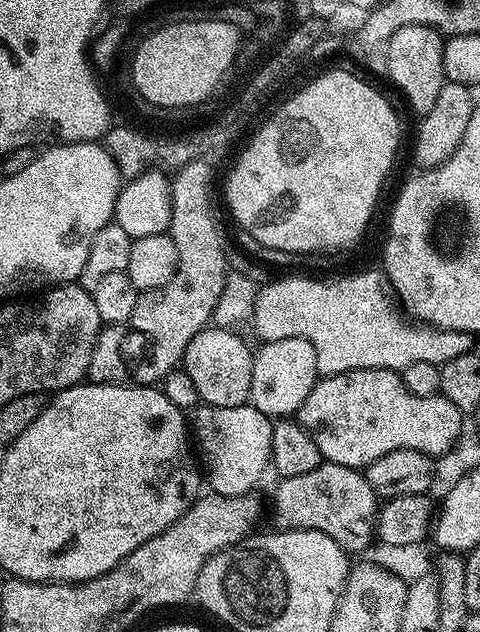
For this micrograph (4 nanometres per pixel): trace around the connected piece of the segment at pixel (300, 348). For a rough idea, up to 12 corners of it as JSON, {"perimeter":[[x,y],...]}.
{"perimeter":[[300,337],[253,355],[250,404],[270,419],[298,412],[319,380]]}

